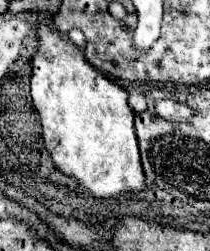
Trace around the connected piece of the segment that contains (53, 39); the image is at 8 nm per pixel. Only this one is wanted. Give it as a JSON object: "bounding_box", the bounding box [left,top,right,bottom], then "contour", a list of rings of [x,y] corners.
{"bounding_box":[31,24,145,198],"contour":[[[39,24],[39,50],[31,62],[31,96],[41,116],[43,140],[55,166],[61,174],[75,178],[95,198],[117,198],[121,192],[145,190],[145,174],[139,156],[139,142],[135,134],[135,114],[127,106],[127,92],[115,86],[103,72],[87,64],[85,56],[71,44],[69,38],[59,32],[51,32],[45,24]]]}

